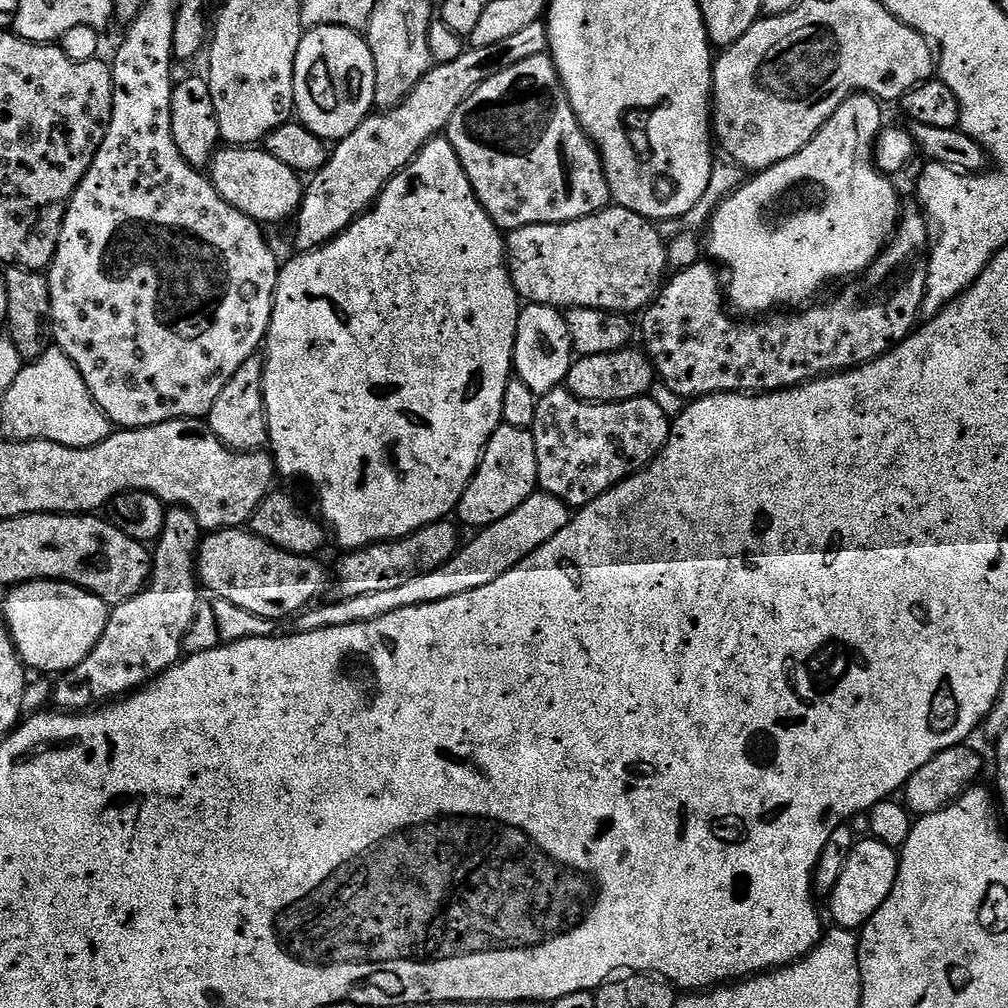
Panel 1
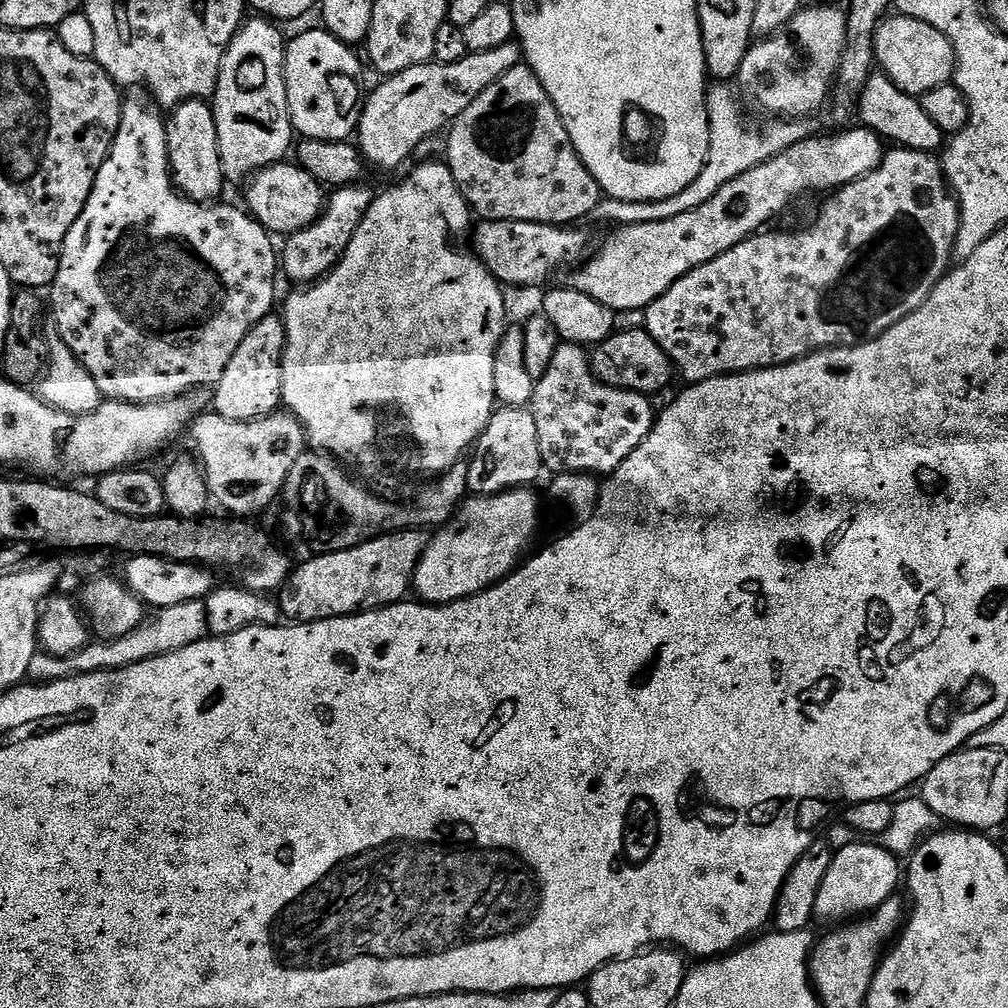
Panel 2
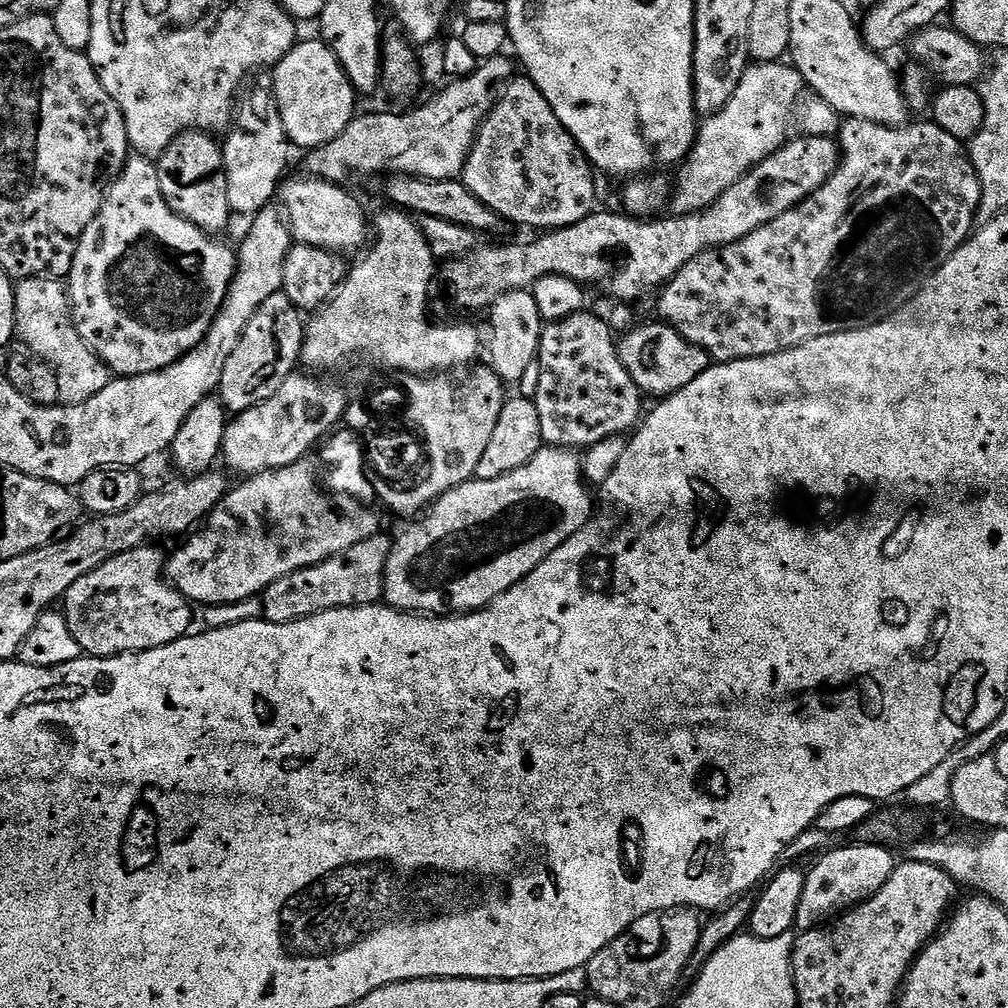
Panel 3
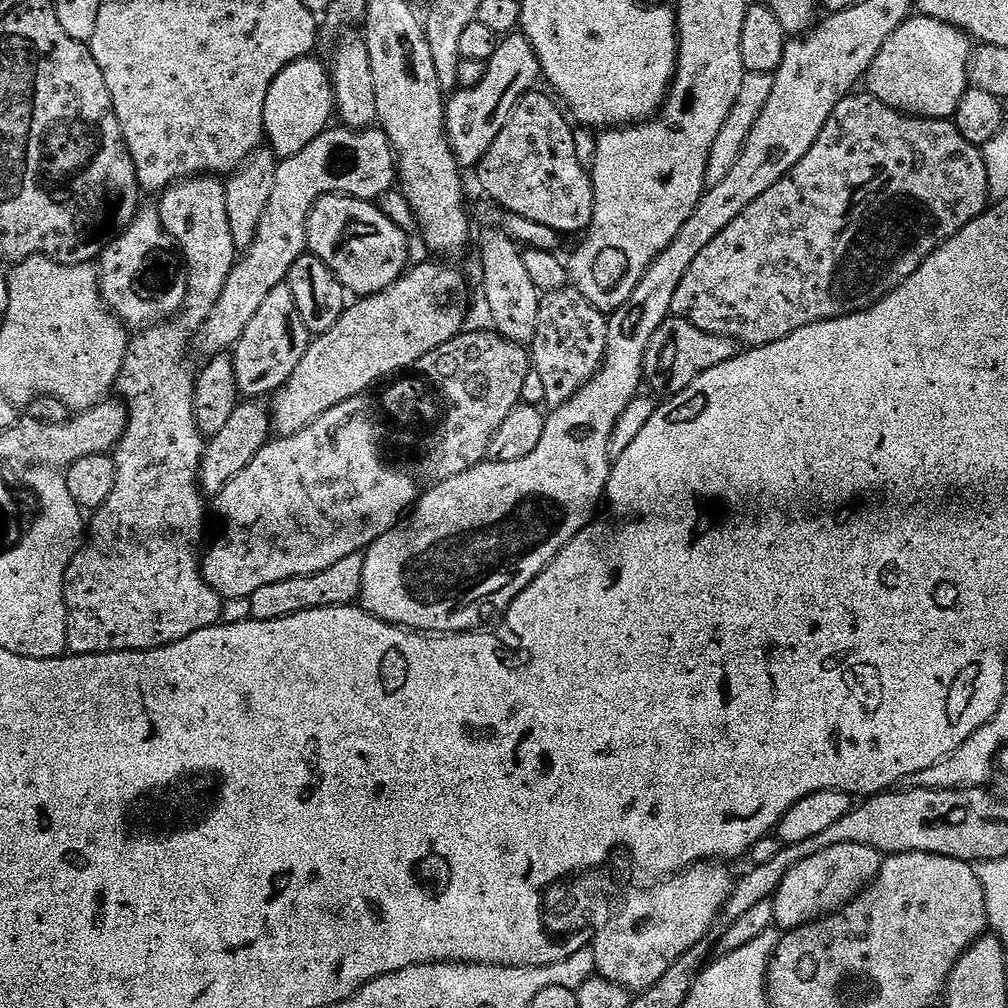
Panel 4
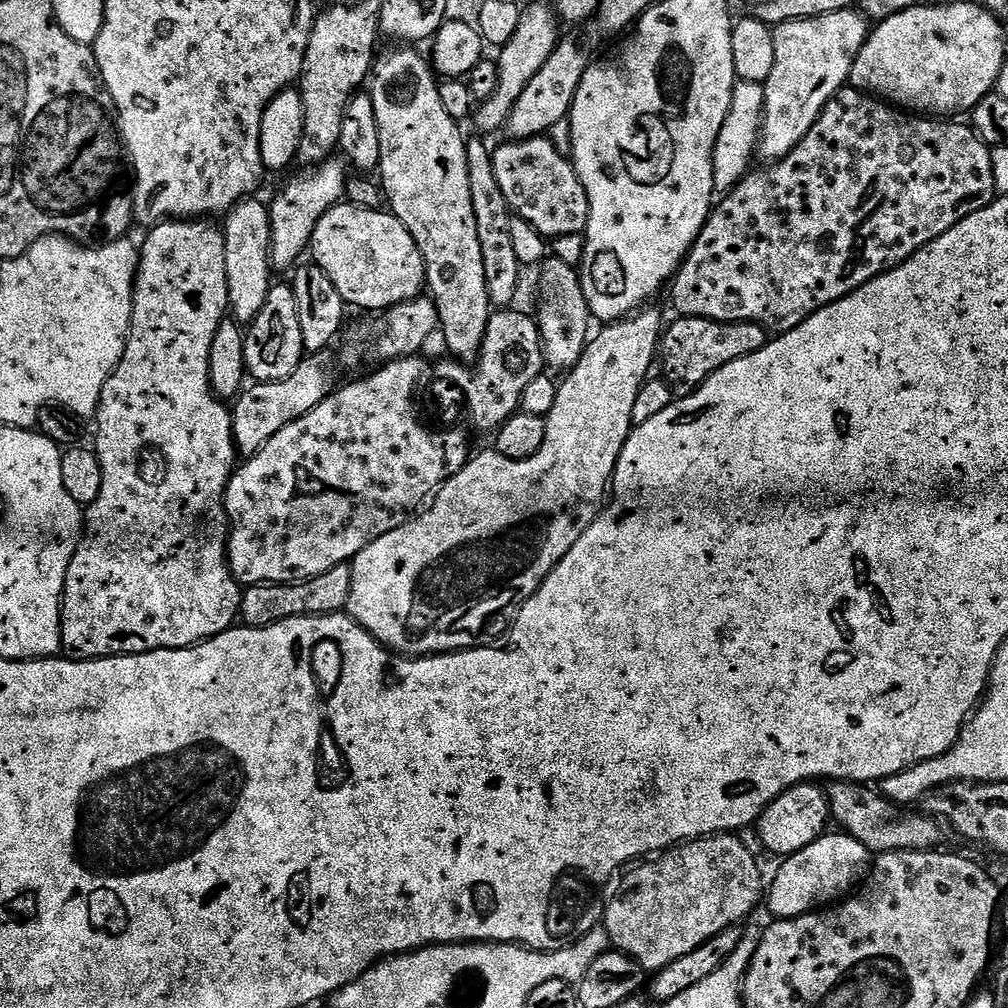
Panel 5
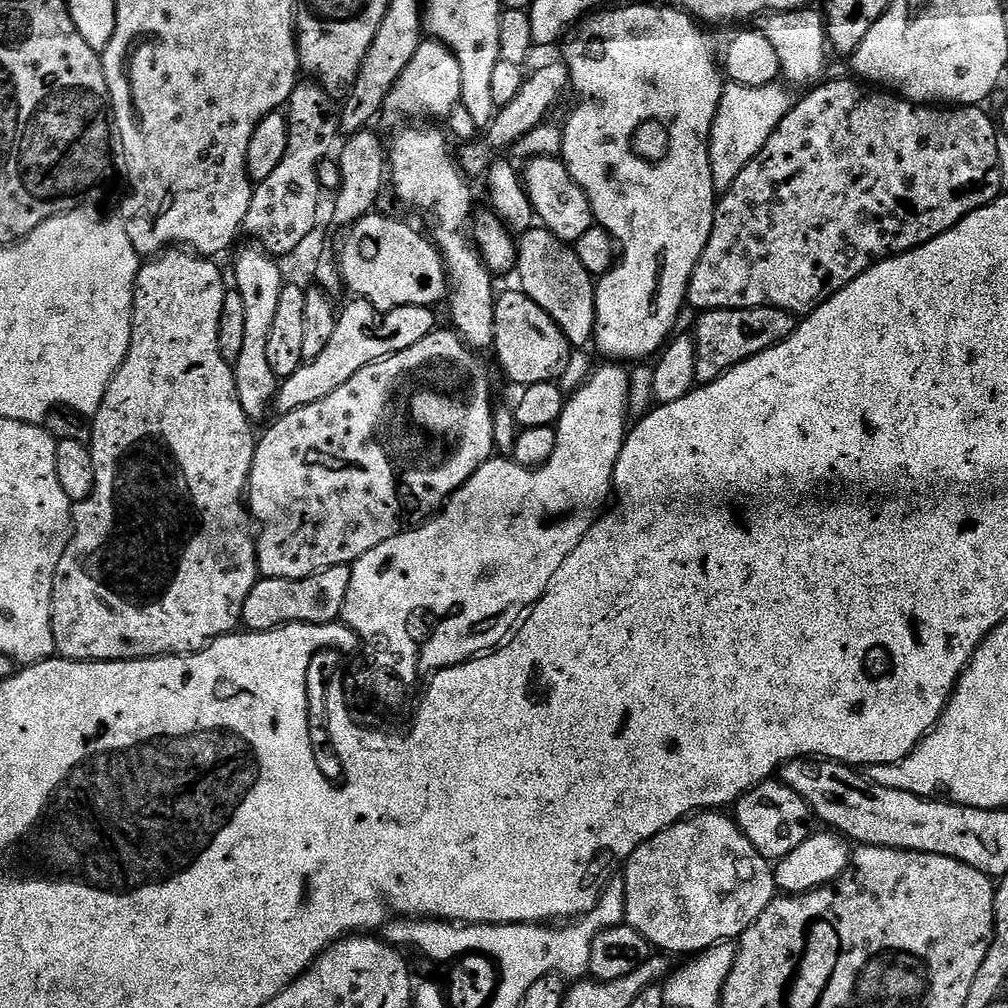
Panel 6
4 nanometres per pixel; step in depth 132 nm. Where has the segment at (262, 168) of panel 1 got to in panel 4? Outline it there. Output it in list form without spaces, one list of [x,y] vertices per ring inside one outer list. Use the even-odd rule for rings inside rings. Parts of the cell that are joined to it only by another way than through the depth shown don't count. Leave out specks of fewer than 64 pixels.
[[[323,196],[316,201],[308,216],[308,246],[307,251],[318,257],[342,282],[342,286],[353,297],[372,296],[375,292],[386,290],[395,280],[400,279],[409,267],[408,261],[409,237],[373,201],[356,200],[353,196]]]

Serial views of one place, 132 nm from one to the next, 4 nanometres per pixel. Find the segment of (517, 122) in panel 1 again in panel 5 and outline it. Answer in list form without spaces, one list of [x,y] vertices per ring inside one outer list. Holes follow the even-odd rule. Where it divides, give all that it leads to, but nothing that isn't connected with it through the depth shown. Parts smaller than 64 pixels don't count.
[[[547,135],[530,137],[528,140],[509,139],[506,144],[493,151],[494,178],[498,178],[498,186],[502,194],[506,194],[506,202],[519,219],[525,220],[534,230],[538,230],[545,238],[555,238],[566,234],[584,232],[588,226],[588,195],[578,178],[576,168],[571,159],[563,156]]]

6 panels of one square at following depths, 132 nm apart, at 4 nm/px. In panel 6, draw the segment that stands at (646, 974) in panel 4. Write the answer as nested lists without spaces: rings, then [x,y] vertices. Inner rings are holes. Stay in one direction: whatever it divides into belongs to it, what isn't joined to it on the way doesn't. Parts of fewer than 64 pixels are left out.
[[[705,810],[680,820],[638,846],[623,865],[624,920],[661,953],[699,954],[716,944],[735,941],[778,895],[773,865],[742,834],[735,819],[724,815],[728,814]]]

